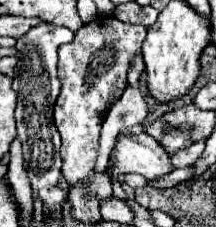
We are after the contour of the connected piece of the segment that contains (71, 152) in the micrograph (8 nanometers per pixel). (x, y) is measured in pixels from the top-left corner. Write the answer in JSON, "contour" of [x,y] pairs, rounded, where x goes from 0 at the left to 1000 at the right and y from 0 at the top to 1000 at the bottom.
{"contour":[[[440,79],[384,106],[338,185],[273,211],[273,352],[282,414],[255,449],[255,555],[282,590],[282,696],[292,775],[319,811],[394,802],[394,872],[440,872],[449,890],[523,872],[523,784],[495,758],[440,758],[449,652],[477,529],[505,476],[551,441],[532,414],[569,414],[588,388],[588,317],[634,238],[653,238],[653,194],[671,176],[671,115],[588,106],[542,79]]]}

